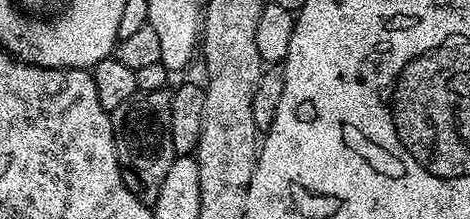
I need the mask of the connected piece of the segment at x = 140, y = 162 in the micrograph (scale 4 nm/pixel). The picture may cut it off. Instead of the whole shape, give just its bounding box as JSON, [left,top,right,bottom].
[112,89,175,203]

